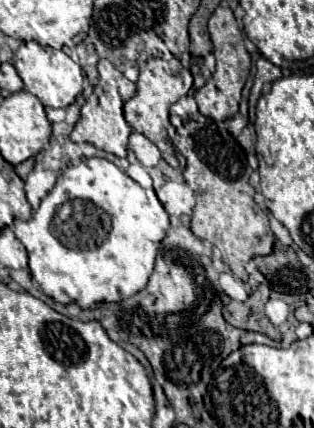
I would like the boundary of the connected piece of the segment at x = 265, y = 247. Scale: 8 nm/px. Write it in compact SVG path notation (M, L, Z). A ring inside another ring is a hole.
M192 119L184 123L176 149L186 157L184 179L196 195L190 225L192 233L204 241L210 241L222 253L222 261L232 269L232 273L246 281L246 263L256 255L270 255L274 233L270 231L266 213L254 201L254 187L250 185L252 169L246 161L244 149L212 119Z

